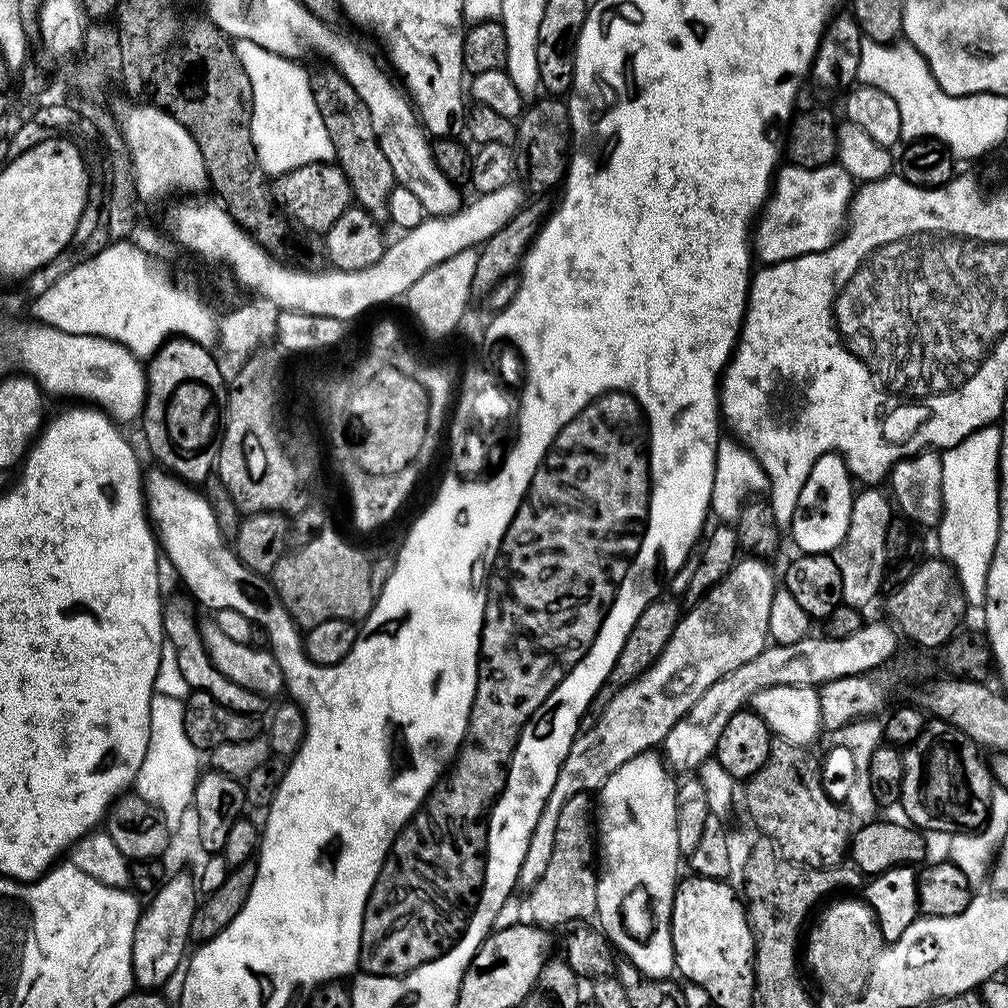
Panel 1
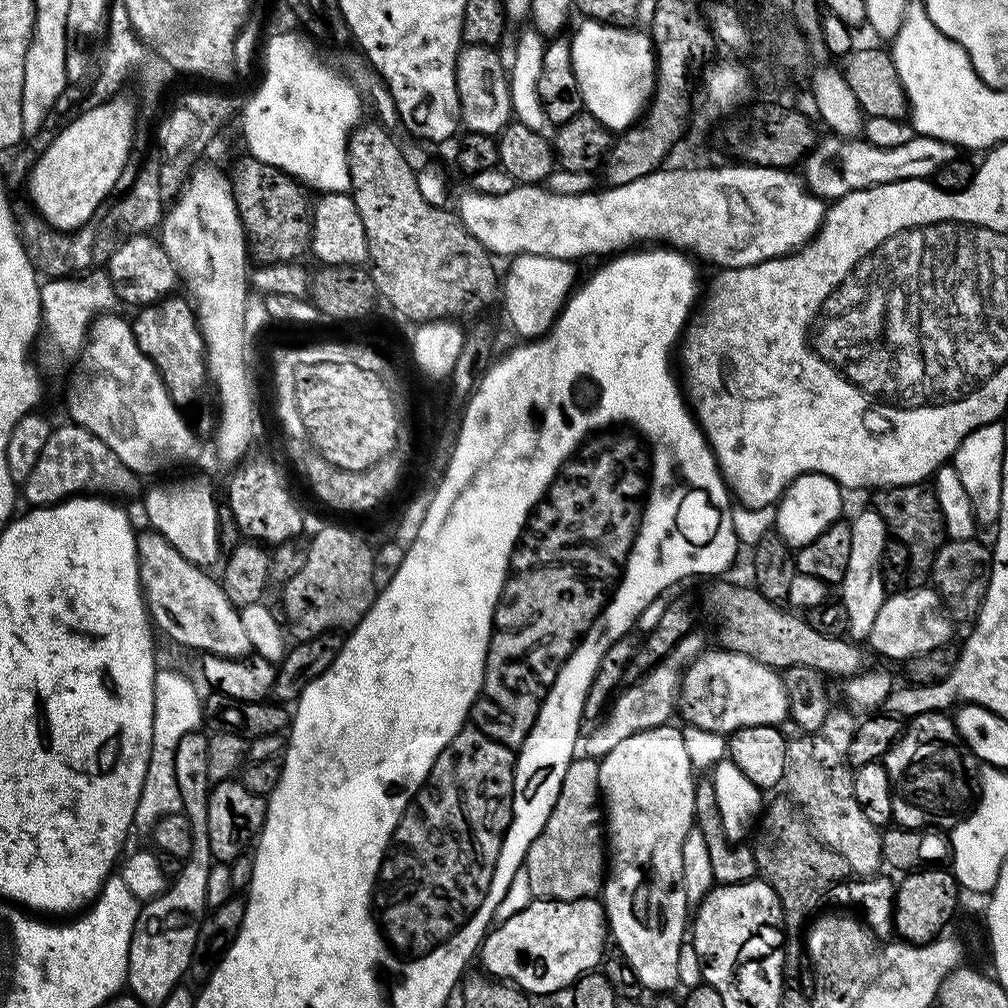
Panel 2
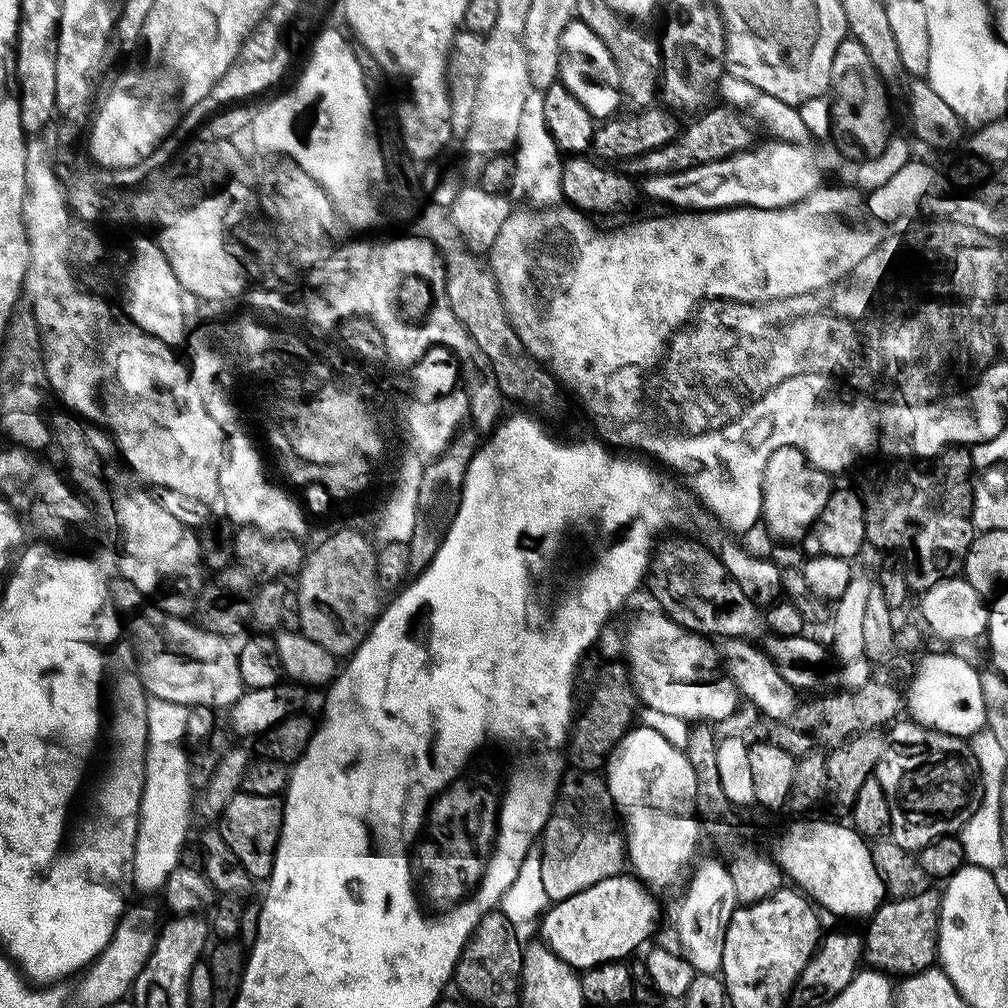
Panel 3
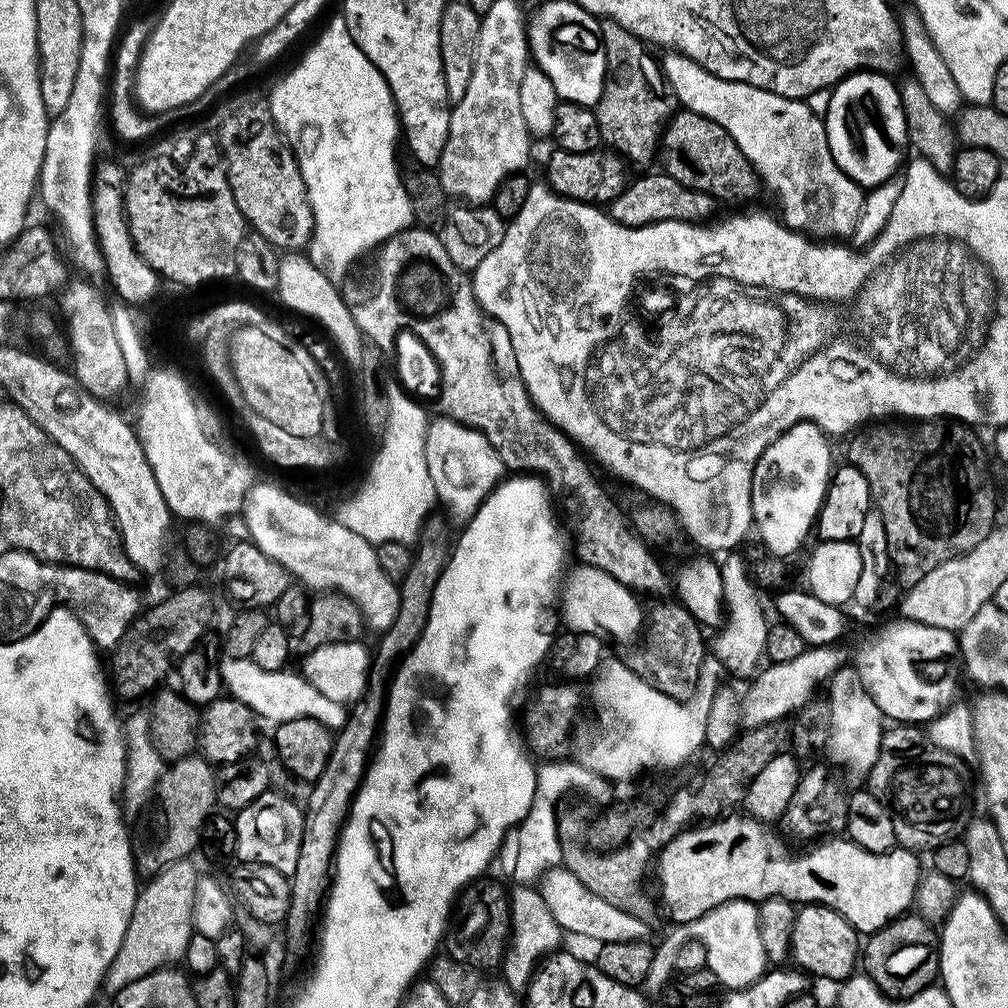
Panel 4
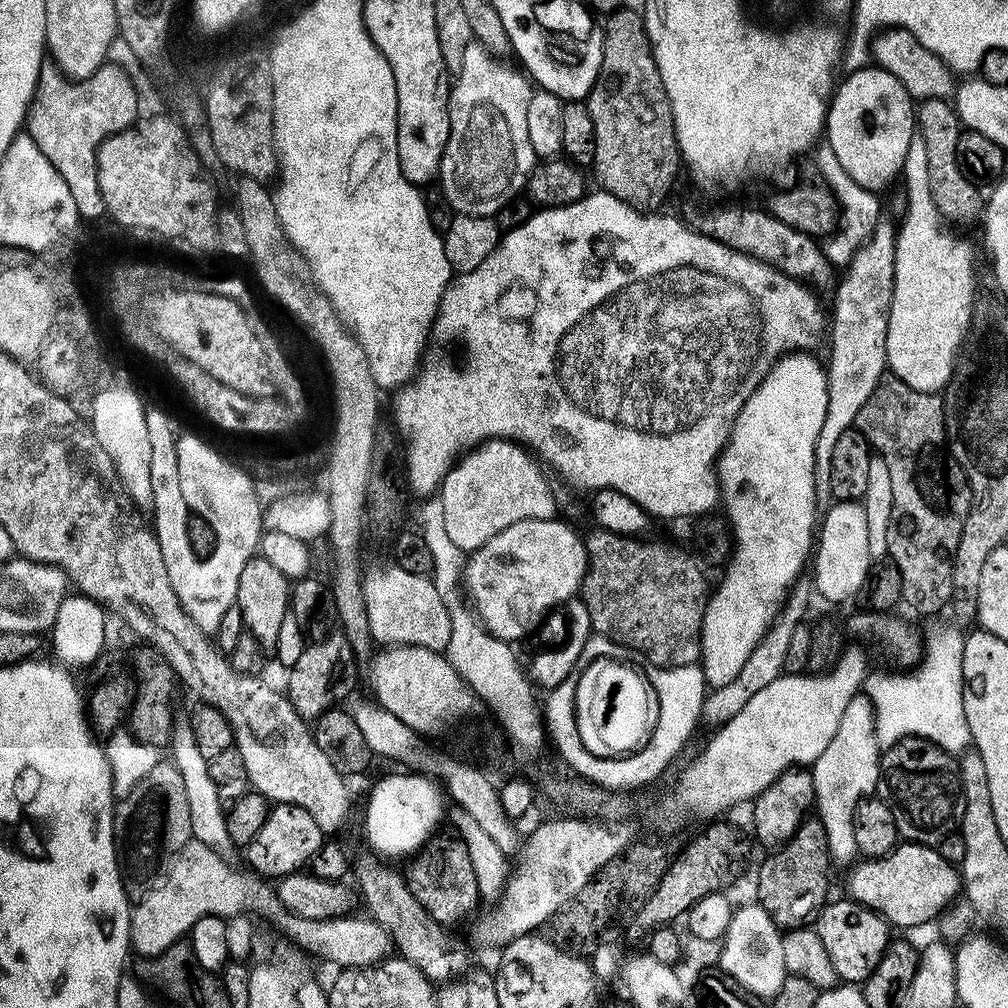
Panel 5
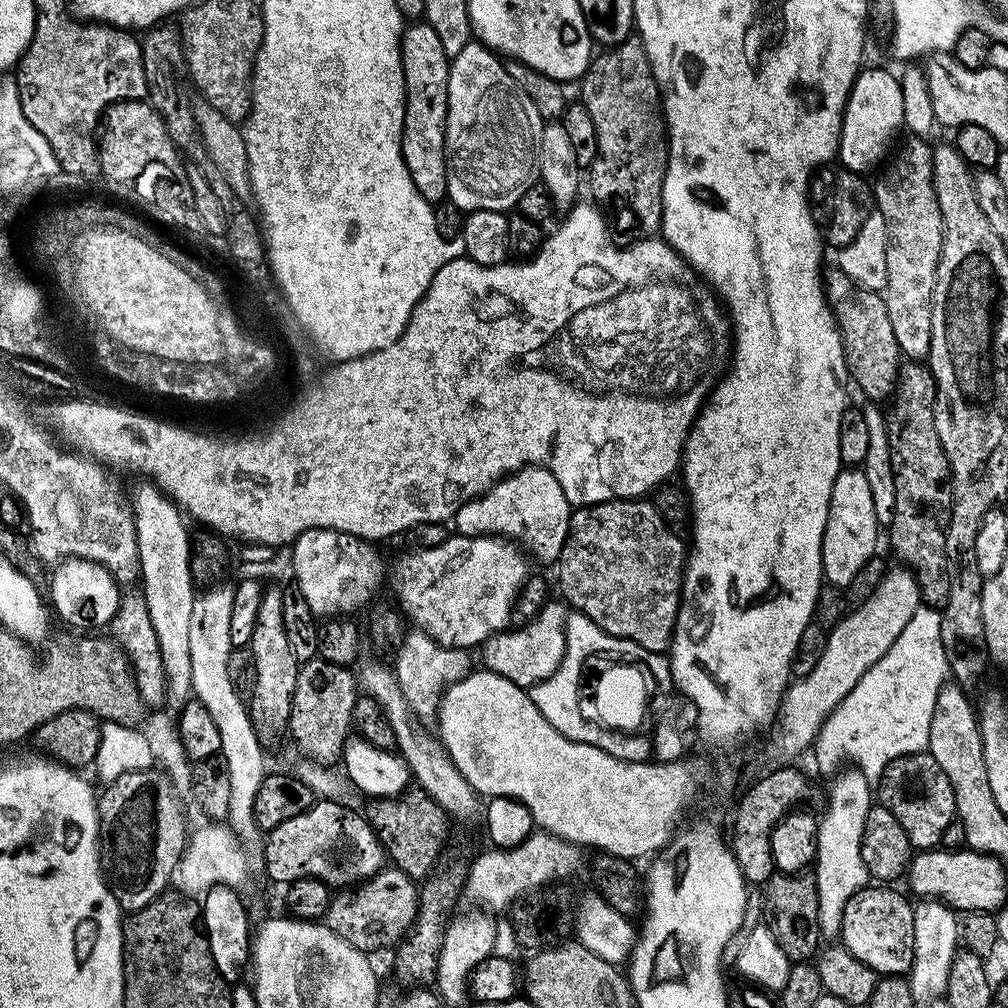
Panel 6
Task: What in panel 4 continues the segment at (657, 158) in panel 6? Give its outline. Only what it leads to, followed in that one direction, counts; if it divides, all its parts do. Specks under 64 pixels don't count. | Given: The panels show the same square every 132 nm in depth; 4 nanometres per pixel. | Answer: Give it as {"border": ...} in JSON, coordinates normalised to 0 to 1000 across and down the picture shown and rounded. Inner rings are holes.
{"border":[[[595,20],[595,42],[599,46],[599,57],[603,70],[599,76],[599,88],[589,105],[593,117],[596,140],[606,150],[619,156],[620,160],[643,163],[653,155],[656,136],[669,111],[673,100],[667,94],[653,60],[643,51],[644,45],[630,37],[611,20]]]}

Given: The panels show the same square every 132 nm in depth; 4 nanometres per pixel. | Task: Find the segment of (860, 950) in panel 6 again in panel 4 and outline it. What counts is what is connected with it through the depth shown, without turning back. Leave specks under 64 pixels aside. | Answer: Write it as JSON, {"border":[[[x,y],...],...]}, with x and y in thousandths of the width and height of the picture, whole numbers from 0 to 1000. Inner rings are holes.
{"border":[[[800,897],[789,906],[784,930],[784,948],[793,959],[807,969],[818,968],[821,972],[836,974],[846,967],[851,956],[851,926],[848,921],[827,903],[814,897]]]}

